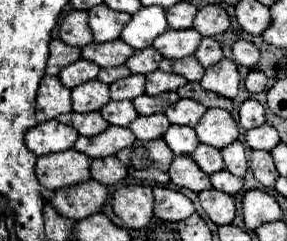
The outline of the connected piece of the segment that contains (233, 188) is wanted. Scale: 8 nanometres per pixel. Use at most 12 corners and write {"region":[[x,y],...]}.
{"region":[[218,171],[210,181],[218,191],[240,193],[244,179]]}

